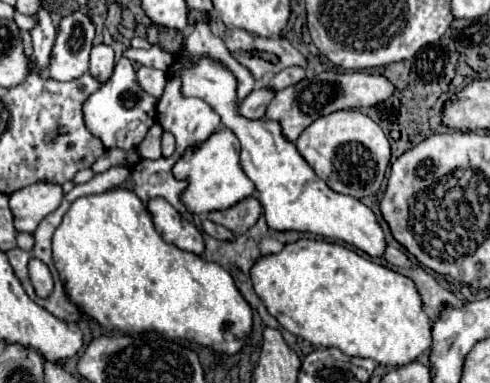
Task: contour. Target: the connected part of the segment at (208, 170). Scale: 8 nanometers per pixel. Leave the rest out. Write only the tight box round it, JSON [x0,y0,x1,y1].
[172,128,254,214]

